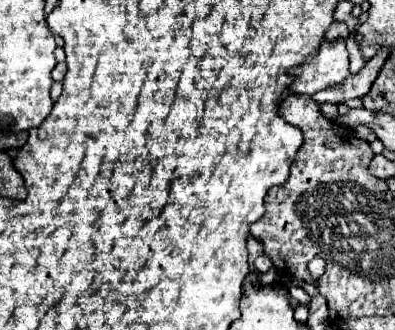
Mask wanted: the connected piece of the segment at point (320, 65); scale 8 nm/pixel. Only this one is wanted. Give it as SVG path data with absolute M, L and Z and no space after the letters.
M342 40L322 42L316 58L290 69L288 73L296 77L288 86L288 90L294 94L312 96L314 92L332 84L342 84L350 76L346 44Z

